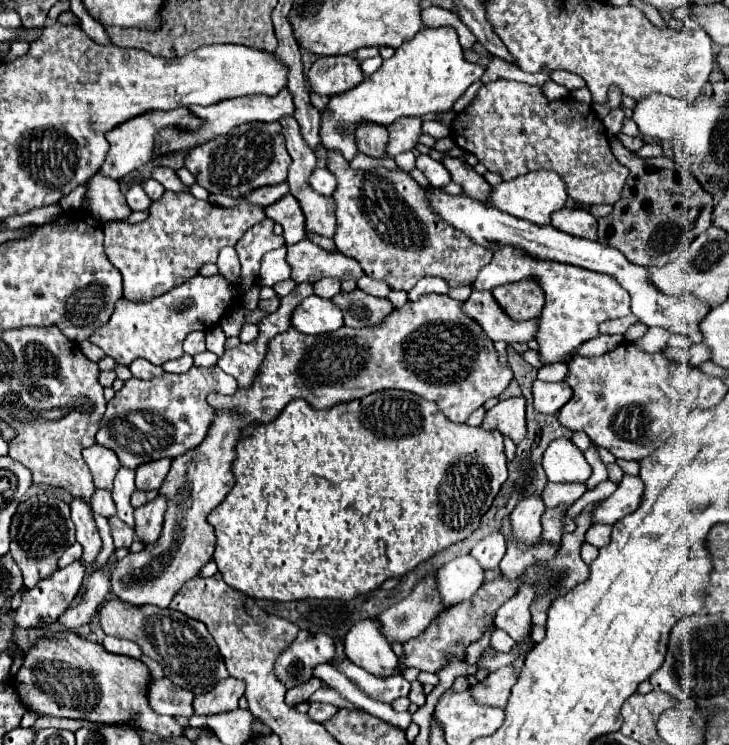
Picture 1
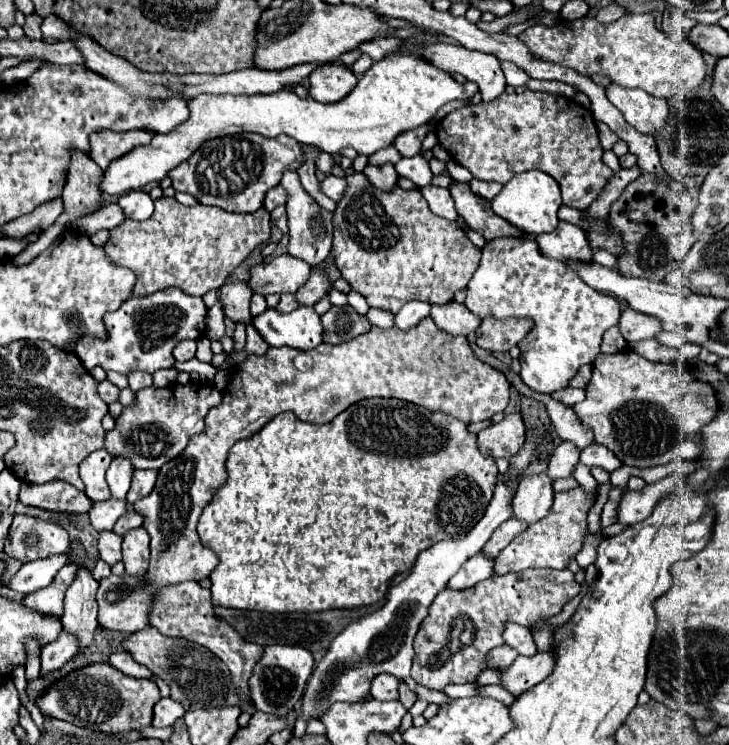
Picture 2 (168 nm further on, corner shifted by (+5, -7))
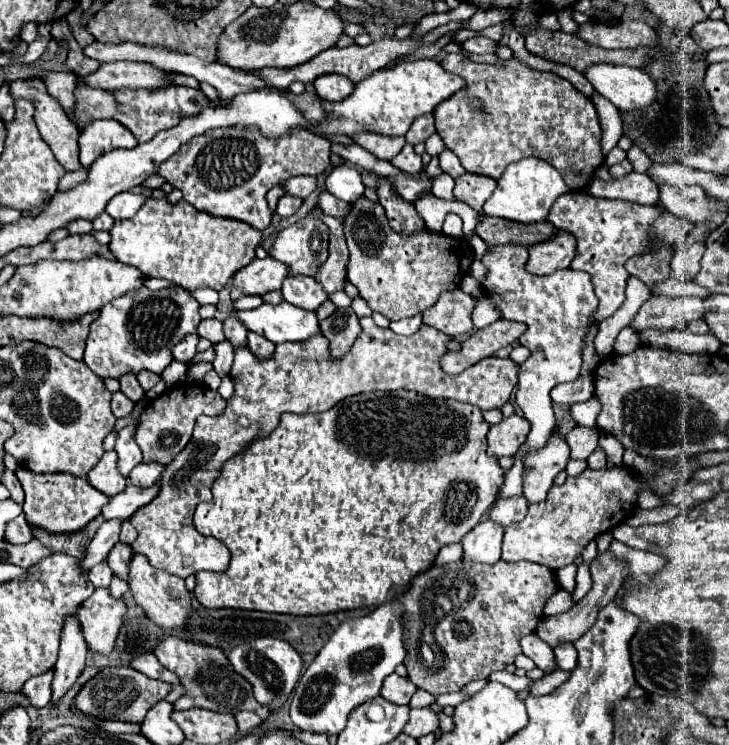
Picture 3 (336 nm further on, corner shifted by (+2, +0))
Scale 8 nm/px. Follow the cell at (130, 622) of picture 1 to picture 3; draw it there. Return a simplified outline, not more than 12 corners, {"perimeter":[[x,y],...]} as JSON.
{"perimeter":[[172,636],[154,654],[180,678],[176,712],[252,710],[250,682],[222,650]]}

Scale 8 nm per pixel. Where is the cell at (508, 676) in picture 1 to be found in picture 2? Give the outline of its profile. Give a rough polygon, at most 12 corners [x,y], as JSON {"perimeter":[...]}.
{"perimeter":[[551,649],[519,655],[503,671],[503,687],[513,695],[547,679],[555,667]]}

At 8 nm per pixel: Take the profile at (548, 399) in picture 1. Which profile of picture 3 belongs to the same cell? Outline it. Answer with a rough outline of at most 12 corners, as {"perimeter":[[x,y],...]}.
{"perimeter":[[594,376],[558,384],[552,400],[558,404],[586,402],[594,394]]}

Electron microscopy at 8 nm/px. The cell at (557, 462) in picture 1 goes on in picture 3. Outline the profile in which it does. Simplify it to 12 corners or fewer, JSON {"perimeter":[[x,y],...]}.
{"perimeter":[[598,428],[566,434],[570,458],[586,460],[598,446]]}

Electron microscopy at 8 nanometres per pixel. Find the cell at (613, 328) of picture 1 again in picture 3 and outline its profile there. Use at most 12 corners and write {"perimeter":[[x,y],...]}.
{"perimeter":[[650,296],[632,318],[636,332],[684,328],[692,298]]}

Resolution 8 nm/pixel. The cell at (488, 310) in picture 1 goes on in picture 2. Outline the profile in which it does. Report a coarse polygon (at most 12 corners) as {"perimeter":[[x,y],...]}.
{"perimeter":[[457,301],[433,305],[429,317],[441,331],[465,335],[481,323]]}

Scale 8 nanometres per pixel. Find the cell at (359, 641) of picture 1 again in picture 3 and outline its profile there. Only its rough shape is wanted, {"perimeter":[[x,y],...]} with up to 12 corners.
{"perimeter":[[386,676],[380,696],[408,704],[416,686],[408,678]]}

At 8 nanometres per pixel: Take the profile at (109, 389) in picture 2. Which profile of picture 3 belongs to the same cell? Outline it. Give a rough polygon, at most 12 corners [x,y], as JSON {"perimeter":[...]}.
{"perimeter":[[120,390],[112,394],[116,418],[130,414],[134,402]]}

